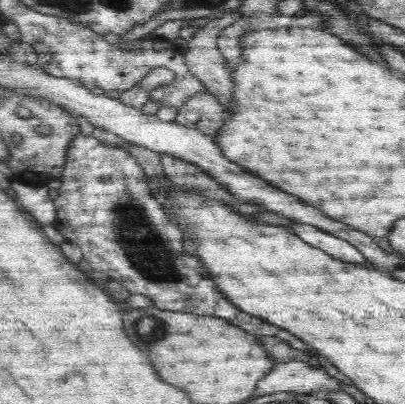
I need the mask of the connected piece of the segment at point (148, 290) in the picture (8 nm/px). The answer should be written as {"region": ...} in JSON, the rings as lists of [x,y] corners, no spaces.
{"region":[[[75,134],[69,142],[69,150],[66,151],[66,160],[63,169],[64,171],[60,177],[61,186],[57,189],[58,196],[53,200],[56,208],[56,220],[54,224],[55,227],[61,231],[61,234],[65,236],[67,242],[75,244],[75,246],[81,249],[82,259],[86,260],[97,274],[101,272],[105,278],[111,276],[113,280],[125,284],[130,294],[141,294],[149,297],[150,300],[153,301],[153,304],[160,309],[177,312],[186,311],[191,314],[199,314],[199,316],[219,316],[219,318],[225,318],[225,320],[229,320],[231,324],[235,324],[235,326],[247,330],[249,334],[255,334],[255,336],[277,336],[277,338],[281,338],[281,340],[285,340],[285,342],[289,342],[289,344],[293,346],[293,342],[295,342],[293,334],[289,334],[287,330],[281,330],[281,328],[277,328],[277,326],[269,326],[269,322],[265,324],[265,322],[261,322],[261,318],[253,318],[253,316],[249,316],[249,314],[241,314],[241,310],[233,308],[233,304],[221,294],[221,290],[217,290],[217,286],[213,286],[213,282],[209,282],[209,278],[205,278],[205,266],[201,266],[201,262],[197,262],[197,258],[185,254],[181,232],[177,230],[177,226],[173,226],[173,222],[169,222],[169,220],[165,218],[165,212],[161,210],[161,204],[149,194],[149,182],[145,182],[146,176],[143,174],[143,169],[135,162],[133,156],[129,156],[129,154],[125,152],[125,149],[117,150],[117,148],[107,148],[107,146],[99,144],[95,138],[76,136]]]}

